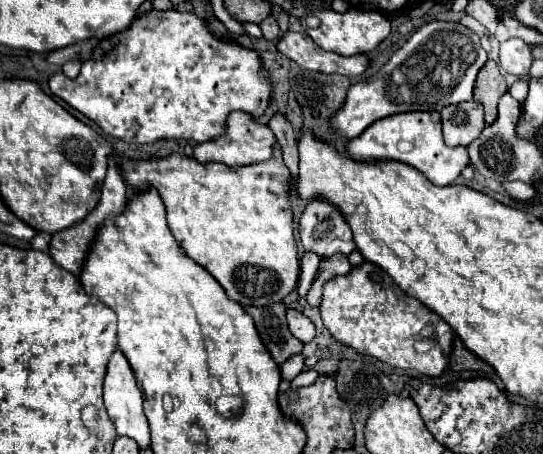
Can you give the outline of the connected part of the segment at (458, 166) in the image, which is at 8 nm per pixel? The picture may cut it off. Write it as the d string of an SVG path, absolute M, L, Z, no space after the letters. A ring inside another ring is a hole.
M406 112L394 114L390 118L374 122L358 138L352 138L348 144L350 158L354 160L400 160L416 170L420 170L436 186L454 184L460 172L470 164L466 148L450 148L442 140L442 124L438 112ZM402 142L408 142L412 148L402 148Z

